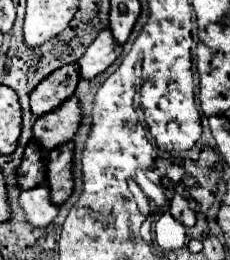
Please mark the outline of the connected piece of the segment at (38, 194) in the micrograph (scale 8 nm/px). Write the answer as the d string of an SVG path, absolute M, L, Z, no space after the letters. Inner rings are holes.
M48 184L24 190L20 194L20 204L22 204L22 210L26 212L28 222L38 228L48 226L58 216L58 210L60 210L60 206L52 204L52 198L48 196Z

